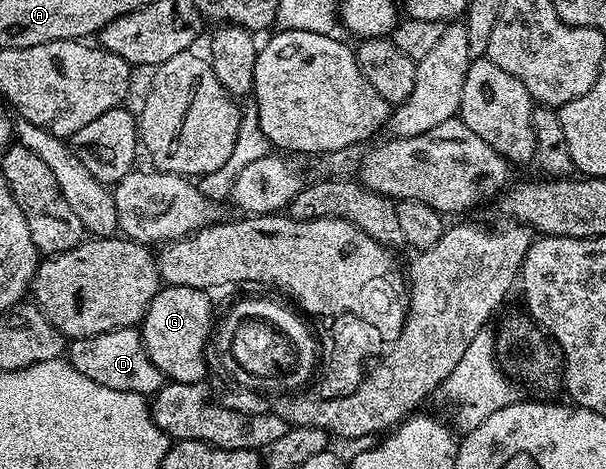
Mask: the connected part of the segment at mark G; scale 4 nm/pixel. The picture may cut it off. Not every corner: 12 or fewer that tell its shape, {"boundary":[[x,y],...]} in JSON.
{"boundary":[[166,285],[140,322],[170,381],[202,383],[214,305]]}

